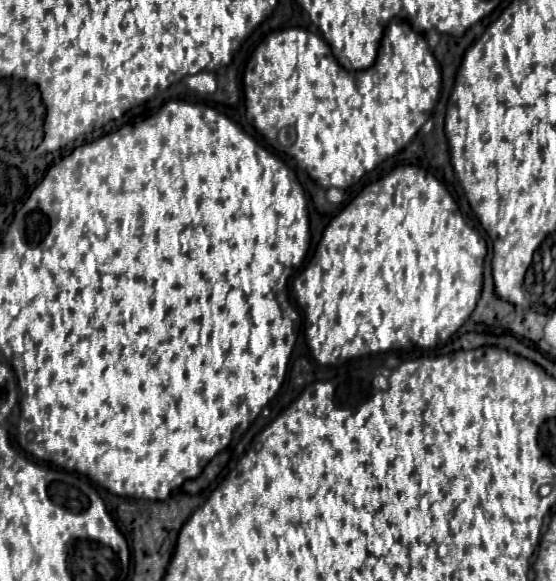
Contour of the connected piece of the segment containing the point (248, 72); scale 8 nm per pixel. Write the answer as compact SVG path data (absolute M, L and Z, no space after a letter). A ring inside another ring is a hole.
M392 21L388 25L374 65L360 73L348 73L332 55L330 45L322 37L302 27L290 27L268 35L256 47L244 69L248 121L276 151L294 157L298 165L324 189L348 189L350 185L358 183L364 173L372 171L378 163L404 149L430 117L438 101L438 93L440 71L424 35L418 31L414 35L414 29L400 21Z

